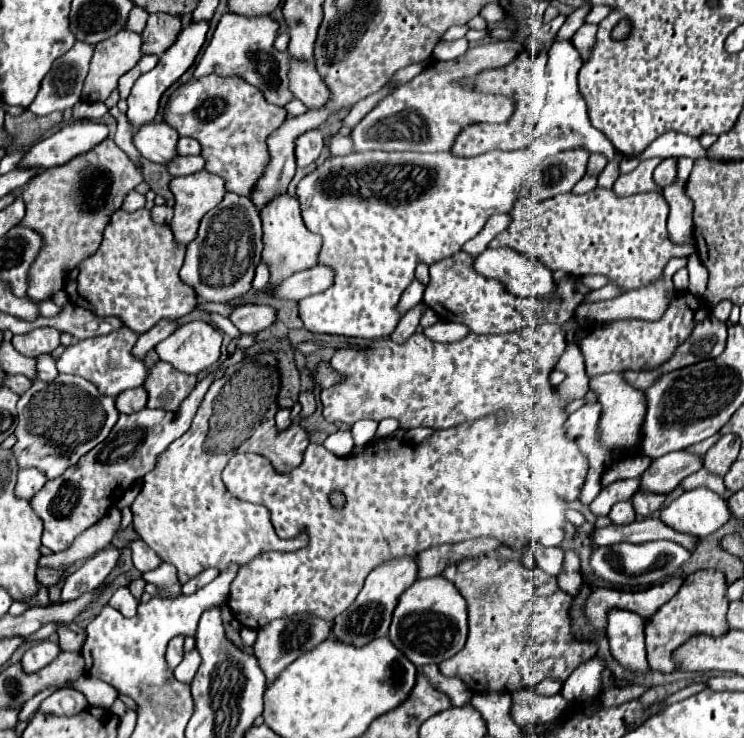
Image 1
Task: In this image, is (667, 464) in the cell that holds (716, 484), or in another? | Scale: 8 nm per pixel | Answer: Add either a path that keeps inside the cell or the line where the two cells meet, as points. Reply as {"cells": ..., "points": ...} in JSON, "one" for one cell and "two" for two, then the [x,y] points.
{"cells":"two","points":[[680,486],[680,483],[686,477],[688,477],[688,475],[691,475],[692,473],[695,473],[696,471],[699,471],[701,468],[703,468]]}

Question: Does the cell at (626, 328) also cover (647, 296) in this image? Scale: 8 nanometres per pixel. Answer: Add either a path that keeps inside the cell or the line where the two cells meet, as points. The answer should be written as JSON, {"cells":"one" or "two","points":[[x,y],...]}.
{"cells":"two","points":[[591,324],[597,322],[618,320],[619,318],[640,318],[643,320],[660,320],[662,318],[662,315],[666,312],[666,309]]}

